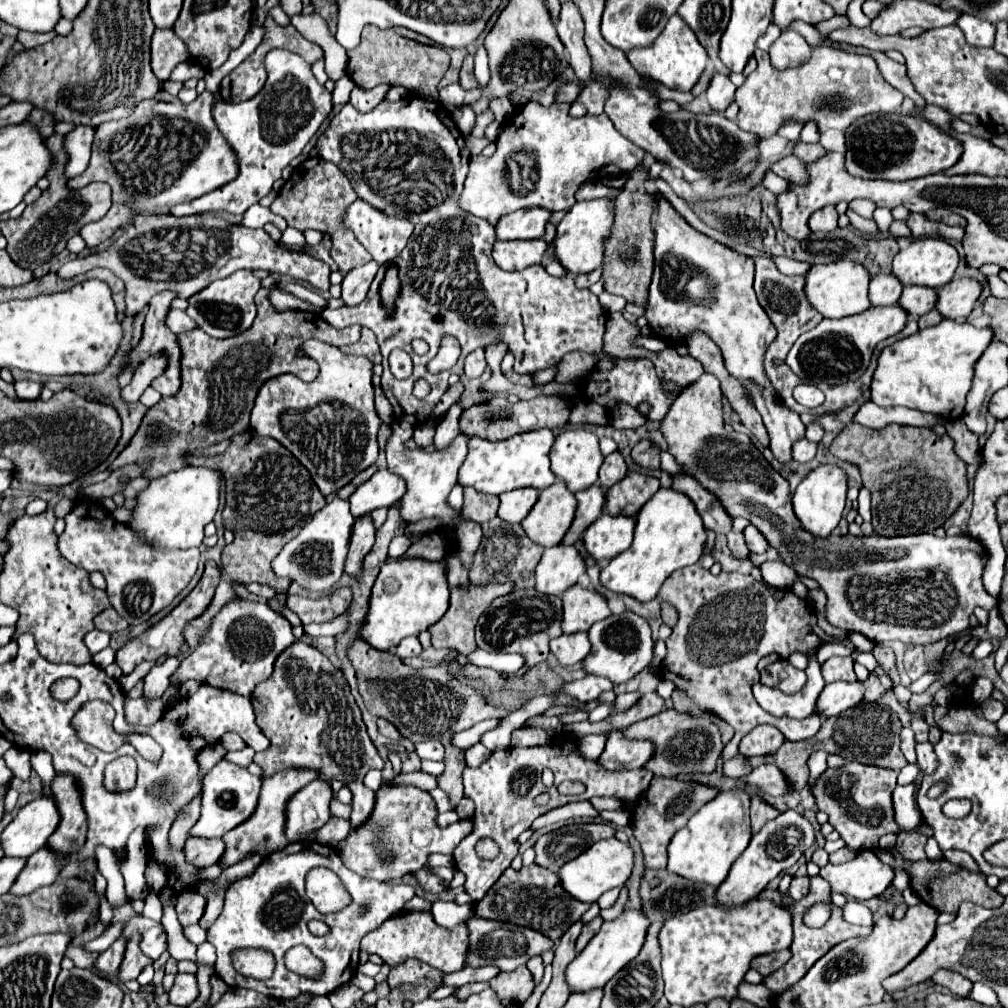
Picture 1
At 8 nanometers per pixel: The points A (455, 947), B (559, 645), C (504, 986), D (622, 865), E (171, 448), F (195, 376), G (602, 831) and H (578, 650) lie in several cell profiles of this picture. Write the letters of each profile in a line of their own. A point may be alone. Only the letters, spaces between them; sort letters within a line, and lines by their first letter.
A
B H
C
D
E F
G

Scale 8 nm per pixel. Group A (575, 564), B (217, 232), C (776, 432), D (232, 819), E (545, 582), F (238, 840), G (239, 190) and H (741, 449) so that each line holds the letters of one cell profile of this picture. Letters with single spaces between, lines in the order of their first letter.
A E
B
C
D
F
G
H

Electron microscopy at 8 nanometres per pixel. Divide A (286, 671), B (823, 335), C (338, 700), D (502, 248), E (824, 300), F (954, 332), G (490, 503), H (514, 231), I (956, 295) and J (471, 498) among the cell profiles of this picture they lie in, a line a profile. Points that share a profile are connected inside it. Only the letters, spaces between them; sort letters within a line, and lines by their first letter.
A C
B
D
E
F
G J
H
I

